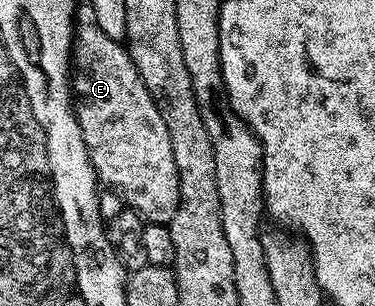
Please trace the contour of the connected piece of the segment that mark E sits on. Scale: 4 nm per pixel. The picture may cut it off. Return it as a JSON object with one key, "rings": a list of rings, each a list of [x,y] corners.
{"rings":[[[91,20],[76,27],[73,36],[73,53],[71,55],[71,97],[73,99],[73,111],[79,120],[79,132],[83,144],[89,153],[89,159],[93,165],[93,171],[97,174],[98,183],[102,187],[112,188],[123,199],[124,205],[136,214],[141,215],[149,224],[168,224],[175,216],[175,208],[179,208],[179,168],[175,168],[175,152],[171,152],[171,136],[167,136],[167,124],[163,124],[163,116],[135,64],[131,60],[128,49],[122,43],[111,40],[111,36],[106,36],[103,28],[99,28]]]}

